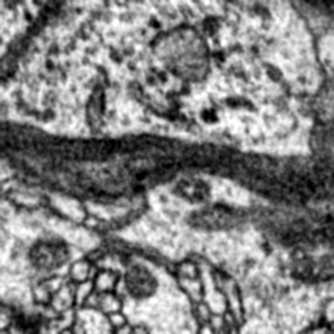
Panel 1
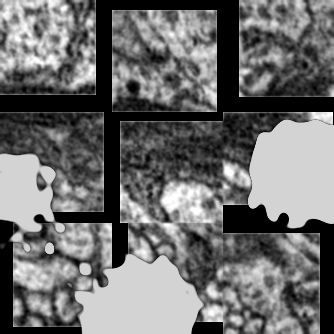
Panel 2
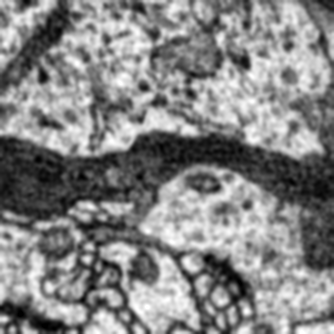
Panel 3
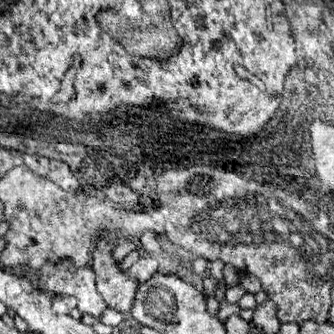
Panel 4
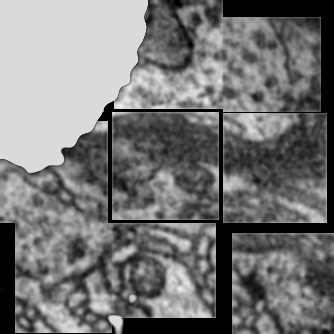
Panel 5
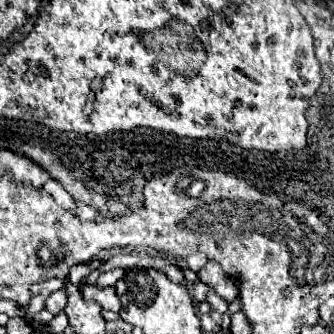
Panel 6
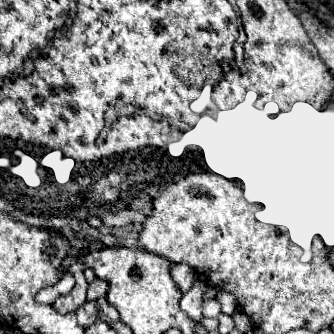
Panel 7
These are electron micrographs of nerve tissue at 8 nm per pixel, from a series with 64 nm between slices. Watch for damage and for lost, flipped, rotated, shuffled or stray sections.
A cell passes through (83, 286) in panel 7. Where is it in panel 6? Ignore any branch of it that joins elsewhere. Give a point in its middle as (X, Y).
(56, 302)

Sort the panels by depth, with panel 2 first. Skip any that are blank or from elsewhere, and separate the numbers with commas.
2, 4, 5, 6, 1, 3, 7

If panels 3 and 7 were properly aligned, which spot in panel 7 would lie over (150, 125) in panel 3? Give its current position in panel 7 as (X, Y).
(144, 134)

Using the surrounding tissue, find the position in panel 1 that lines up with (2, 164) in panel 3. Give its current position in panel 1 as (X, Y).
(8, 155)

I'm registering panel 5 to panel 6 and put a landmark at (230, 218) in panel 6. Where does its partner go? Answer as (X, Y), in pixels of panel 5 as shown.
(234, 217)

